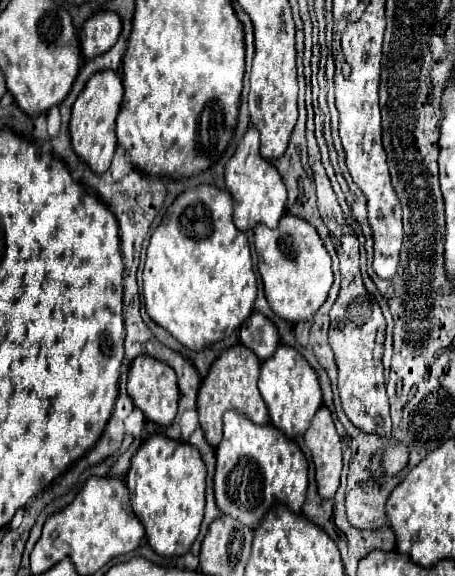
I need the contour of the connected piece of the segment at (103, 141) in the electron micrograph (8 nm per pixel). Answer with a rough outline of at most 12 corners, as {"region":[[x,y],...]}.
{"region":[[96,72],[70,118],[74,152],[94,174],[116,150],[122,80]]}

